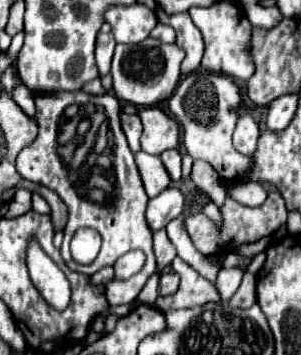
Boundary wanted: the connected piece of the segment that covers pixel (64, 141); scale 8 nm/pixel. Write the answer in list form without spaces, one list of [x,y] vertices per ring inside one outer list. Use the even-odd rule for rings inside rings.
[[[50,92],[50,94],[36,96],[36,110],[38,110],[36,120],[40,126],[38,138],[18,154],[16,168],[22,178],[54,190],[68,206],[62,258],[70,270],[92,276],[104,266],[112,266],[126,252],[136,248],[144,250],[146,264],[136,276],[128,280],[112,278],[104,284],[110,306],[132,304],[140,294],[140,290],[144,288],[146,280],[156,272],[156,260],[152,250],[152,230],[148,228],[144,218],[148,196],[144,192],[144,186],[134,162],[134,154],[130,152],[126,136],[118,122],[120,100],[112,94],[100,94],[100,96],[88,96],[86,102],[82,102],[80,96],[74,96],[74,92]],[[72,118],[108,118],[108,132],[104,136],[108,142],[108,150],[104,150],[100,158],[92,156],[92,158],[84,158],[80,164],[72,164],[68,154],[68,148],[72,144]],[[78,228],[94,228],[102,236],[100,254],[90,266],[76,264],[68,250],[68,244]]]

